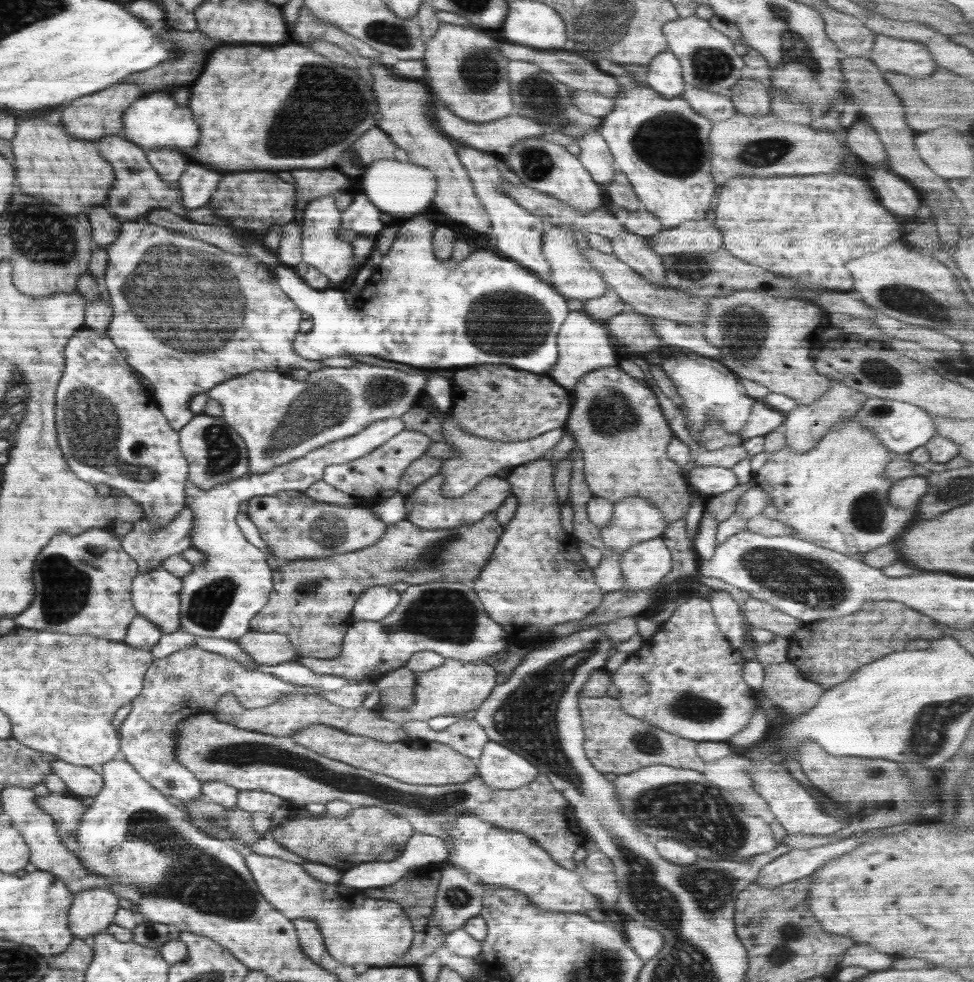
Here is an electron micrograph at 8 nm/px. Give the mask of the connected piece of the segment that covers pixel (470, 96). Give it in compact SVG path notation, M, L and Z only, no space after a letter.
M441 23L438 32L426 42L425 77L429 79L430 92L436 93L438 100L444 102L445 107L456 116L470 122L492 122L504 116L510 116L515 110L510 100L510 86L506 82L506 56L502 56L498 48L498 40L490 38L492 34L486 29Z

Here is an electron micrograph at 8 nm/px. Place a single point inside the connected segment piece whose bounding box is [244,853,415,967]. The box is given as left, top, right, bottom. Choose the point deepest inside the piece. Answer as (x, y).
(377, 932)

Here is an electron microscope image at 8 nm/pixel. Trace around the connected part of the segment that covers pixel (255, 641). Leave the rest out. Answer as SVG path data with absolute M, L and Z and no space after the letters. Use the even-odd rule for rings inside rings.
M250 630L236 639L236 643L261 665L277 665L299 658L289 639L278 632Z

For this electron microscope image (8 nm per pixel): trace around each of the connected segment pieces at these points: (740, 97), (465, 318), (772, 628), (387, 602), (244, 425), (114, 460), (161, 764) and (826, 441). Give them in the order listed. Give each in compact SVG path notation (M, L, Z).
M740 78L732 88L729 95L738 113L746 116L766 116L771 114L770 94L766 86L758 80L744 80Z
M420 214L414 216L412 220L404 222L400 226L400 230L396 234L396 240L390 248L390 252L382 258L380 265L376 266L370 280L363 287L358 296L358 302L348 306L344 298L344 288L329 288L329 289L314 289L307 286L294 272L292 267L284 267L282 265L274 268L273 274L277 281L277 286L280 286L281 292L286 294L302 312L307 312L310 315L310 320L313 322L312 329L308 333L300 333L297 338L294 338L293 347L298 355L306 360L320 361L330 356L352 355L352 354L370 354L370 356L378 356L378 358L386 358L392 362L404 362L416 368L464 368L464 366L478 365L508 365L514 369L528 370L530 373L546 374L558 360L558 350L556 338L560 328L568 313L572 309L572 303L567 300L562 294L558 293L550 284L539 280L533 273L530 273L525 268L520 267L516 262L510 261L495 250L486 248L478 248L470 252L468 258L460 263L454 263L454 258L448 258L448 261L439 262L433 252L433 234L436 224L434 224L434 216L430 218L428 214Z
M751 596L744 604L744 616L750 627L766 628L770 632L776 632L776 635L790 636L802 624L800 620L792 618L781 609L774 608L771 604Z
M374 585L364 591L356 599L352 616L363 621L379 621L388 616L401 599L401 593L392 585Z
M367 363L344 368L320 368L316 372L310 372L306 380L295 380L288 374L268 370L254 370L210 388L205 396L207 400L218 402L222 406L222 418L243 437L249 454L249 472L264 474L276 466L302 458L308 452L322 448L334 440L350 438L362 432L372 422L384 418L400 419L400 416L421 401L427 381L428 376L425 374L408 374L399 369Z
M85 326L82 329L79 329L70 341L68 345L65 346L65 368L60 382L58 382L58 390L56 390L56 430L58 430L58 446L64 454L64 460L66 464L74 470L74 474L78 474L78 478L96 486L97 484L104 484L108 486L111 490L118 490L119 494L124 494L126 498L130 498L132 502L140 504L144 510L143 518L150 518L152 526L156 530L162 530L168 526L168 522L172 522L178 512L185 507L184 488L186 488L186 482L189 466L186 458L182 454L180 445L179 445L179 434L177 430L174 430L169 422L166 420L166 417L162 415L162 412L159 410L160 406L155 402L153 398L154 393L148 394L146 390L142 390L142 386L138 384L138 380L134 378L134 374L130 372L132 366L126 362L125 357L121 354L121 351L118 350L116 346L112 343L112 340L106 335L98 335L97 333L87 330Z
M198 645L188 647L166 656L156 658L145 675L144 688L140 696L131 702L132 710L120 726L121 750L119 756L132 764L148 783L164 796L174 796L178 800L194 800L201 794L201 783L190 770L175 762L176 723L192 715L211 712L218 699L232 692L244 700L248 708L258 709L278 701L292 692L322 695L332 704L343 708L360 708L364 698L376 688L369 680L350 680L340 690L318 690L308 686L298 686L280 680L278 676L242 666L238 661L218 653L202 650Z
M855 416L844 424L836 424L814 448L796 454L792 448L784 446L767 454L767 461L753 477L756 485L770 496L770 506L778 510L776 520L796 532L795 538L813 543L822 549L829 549L845 556L858 557L876 547L884 546L901 536L915 518L915 509L894 508L888 502L888 491L894 480L884 478L882 471L893 459L894 454L880 444L870 428L863 428L855 421Z

